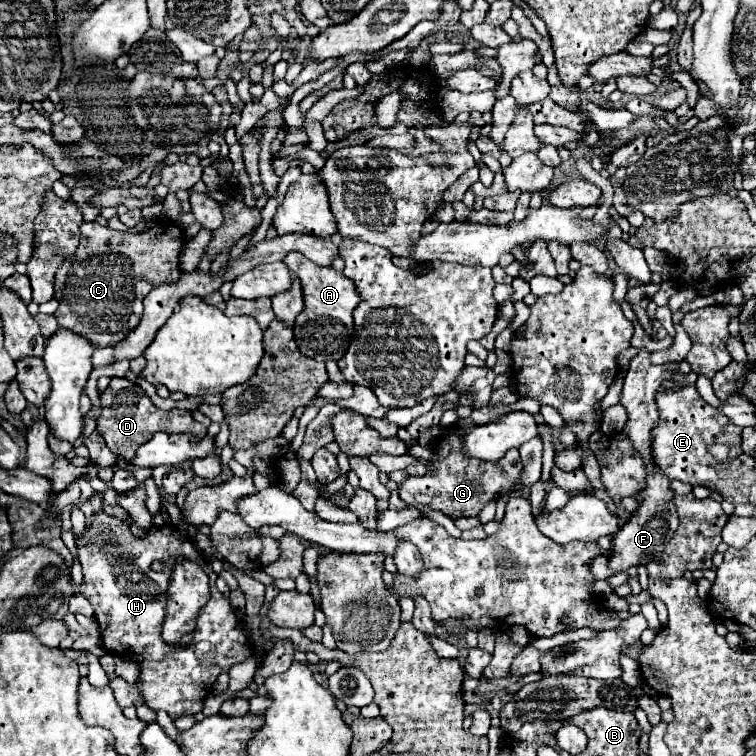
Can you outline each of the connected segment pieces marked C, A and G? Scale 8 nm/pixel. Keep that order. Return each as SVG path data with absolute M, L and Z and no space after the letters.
M161 220L149 230L143 232L119 232L109 230L97 222L81 224L81 242L75 254L67 256L59 270L55 272L55 298L59 300L59 308L55 318L61 328L67 328L83 338L87 338L93 346L115 346L119 344L143 318L143 298L161 284L177 282L181 276L179 270L179 254L183 248L185 236L181 228L173 220Z
M291 252L285 258L285 264L289 266L291 272L295 272L299 276L301 288L303 288L303 298L305 298L305 310L297 316L295 328L293 328L299 350L305 356L309 356L313 360L321 360L321 362L341 360L351 344L351 336L355 330L353 310L361 302L359 290L347 276L335 272L329 266L327 268L317 266L299 252Z
M455 424L449 430L443 430L441 436L436 438L437 448L433 448L439 456L437 462L433 462L435 472L427 472L425 476L411 476L405 484L399 486L399 496L405 506L423 504L433 510L443 512L449 518L461 518L461 516L477 516L481 508L493 500L493 496L503 494L505 490L511 490L513 482L519 478L521 472L521 458L517 450L509 450L503 460L497 462L483 462L483 460L471 460L465 458L459 446L459 440L463 436L463 430Z

